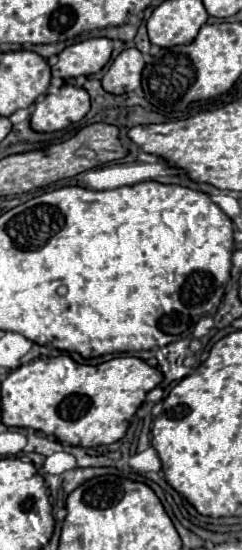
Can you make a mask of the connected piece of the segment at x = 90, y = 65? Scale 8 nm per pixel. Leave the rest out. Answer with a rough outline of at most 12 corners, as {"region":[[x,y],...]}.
{"region":[[107,37],[65,47],[53,77],[73,79],[103,69],[113,51]]}

